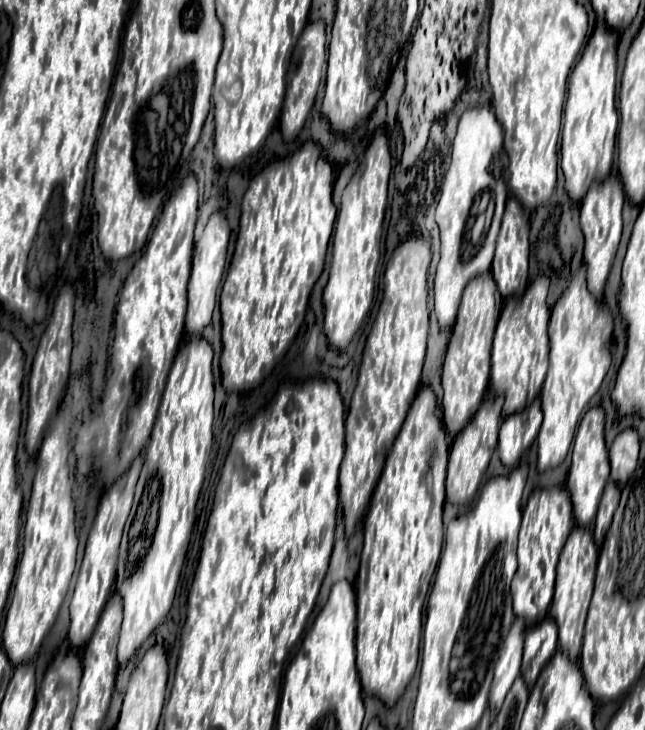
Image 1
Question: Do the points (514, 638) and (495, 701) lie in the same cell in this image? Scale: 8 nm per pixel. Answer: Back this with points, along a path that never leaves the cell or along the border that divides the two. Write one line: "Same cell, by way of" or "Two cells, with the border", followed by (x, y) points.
Same cell, by way of (512, 669)

